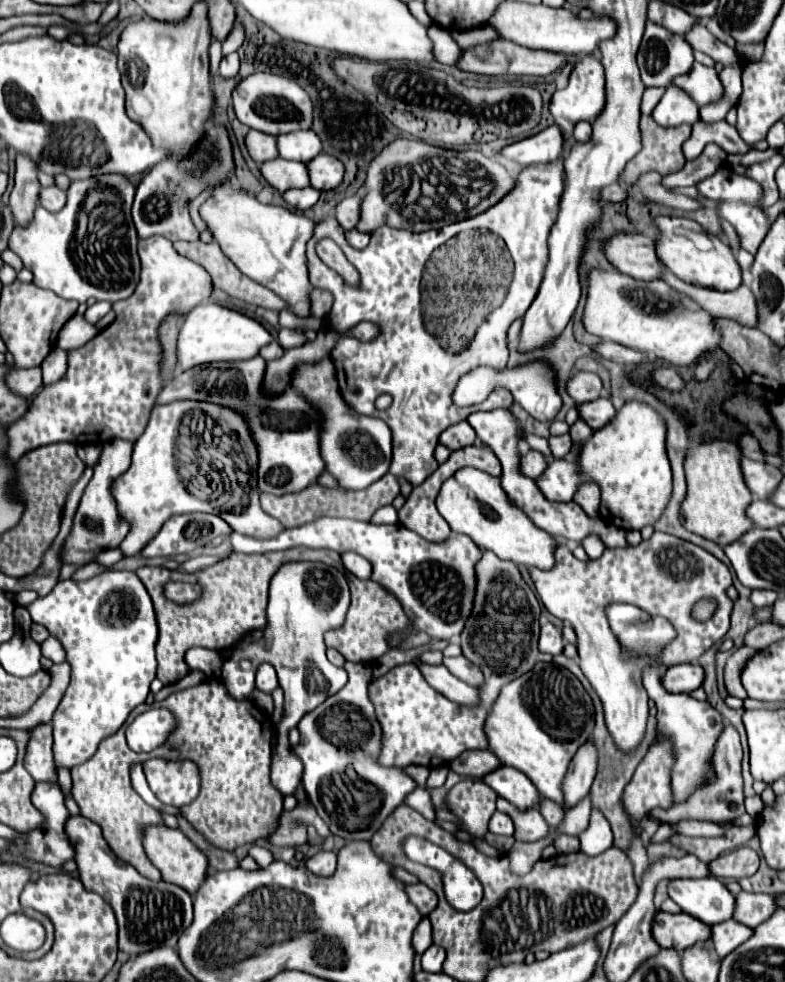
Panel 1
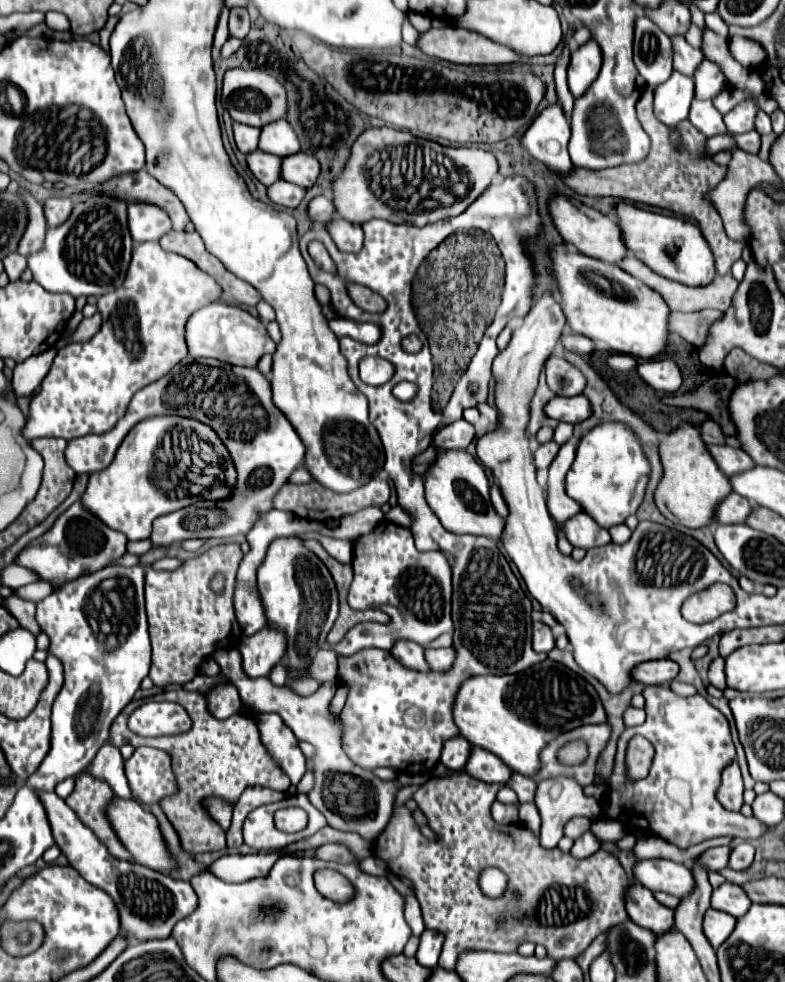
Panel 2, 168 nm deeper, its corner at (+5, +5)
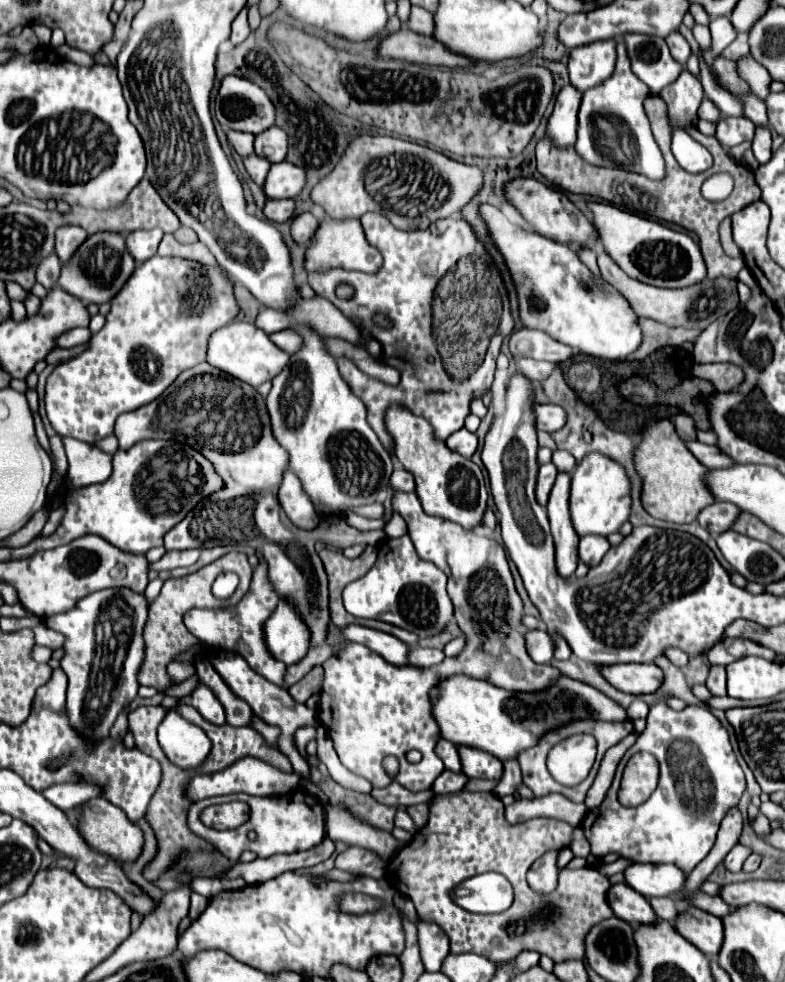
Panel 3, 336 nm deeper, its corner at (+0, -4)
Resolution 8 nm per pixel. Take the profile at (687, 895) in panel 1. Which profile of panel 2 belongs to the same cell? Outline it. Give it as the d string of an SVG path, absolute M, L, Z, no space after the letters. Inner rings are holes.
M666 859L638 861L634 865L634 877L652 893L664 891L678 899L688 897L696 889L692 871L686 865L666 861Z

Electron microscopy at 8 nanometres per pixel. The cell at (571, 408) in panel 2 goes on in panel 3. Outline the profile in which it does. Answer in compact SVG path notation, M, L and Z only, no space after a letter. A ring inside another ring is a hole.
M533 404L535 428L543 432L555 432L565 426L565 410L555 404Z

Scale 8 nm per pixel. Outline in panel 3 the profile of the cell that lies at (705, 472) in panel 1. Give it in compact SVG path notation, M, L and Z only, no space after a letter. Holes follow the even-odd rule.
M655 420L645 424L635 450L637 452L633 452L633 462L637 474L641 476L641 504L653 518L675 524L689 524L705 506L715 502L703 484L707 468L703 468L703 464L693 454L689 454L669 420Z

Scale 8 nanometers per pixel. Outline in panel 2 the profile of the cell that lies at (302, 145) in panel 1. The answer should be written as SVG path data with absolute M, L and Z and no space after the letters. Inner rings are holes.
M280 119L280 123L270 123L268 127L262 127L260 149L278 157L288 157L300 151L300 141L290 123L286 123L286 119Z

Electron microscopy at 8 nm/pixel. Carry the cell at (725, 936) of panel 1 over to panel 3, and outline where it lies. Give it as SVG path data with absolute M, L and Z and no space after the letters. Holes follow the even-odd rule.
M689 906L677 914L673 926L685 940L695 944L707 956L717 956L717 952L721 950L723 924L713 914Z

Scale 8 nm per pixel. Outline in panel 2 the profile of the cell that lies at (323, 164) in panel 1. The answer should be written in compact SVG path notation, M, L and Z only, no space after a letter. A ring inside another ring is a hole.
M296 153L290 155L288 159L284 159L284 167L282 167L282 179L302 185L306 189L310 189L316 179L320 175L320 163L316 157L308 155L308 153Z

